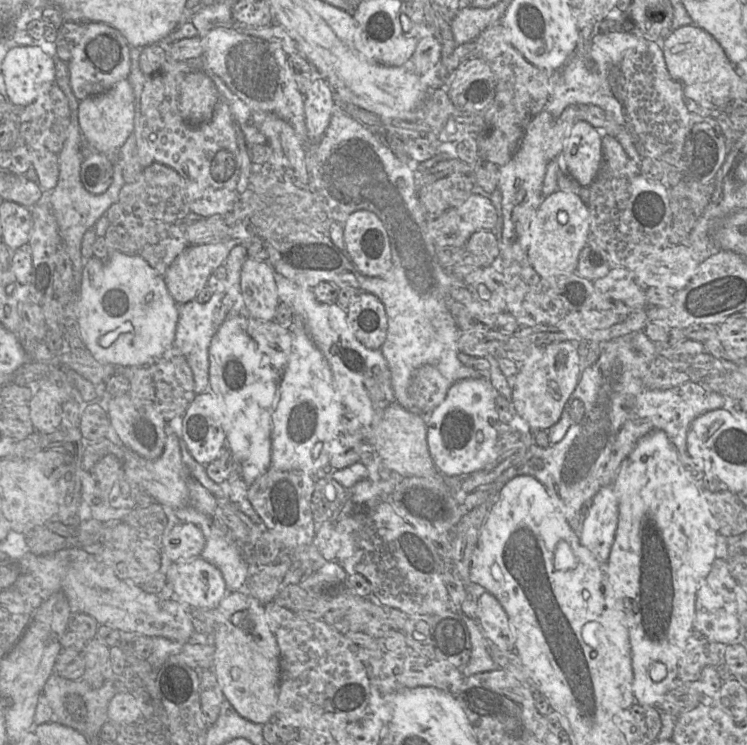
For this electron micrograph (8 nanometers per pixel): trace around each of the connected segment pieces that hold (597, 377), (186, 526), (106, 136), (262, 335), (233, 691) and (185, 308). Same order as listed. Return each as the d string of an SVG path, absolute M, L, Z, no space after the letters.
M631 336L600 343L597 361L581 371L569 401L574 399L584 404L582 420L574 422L564 438L555 444L546 448L531 445L523 458L508 468L500 482L505 485L507 477L533 476L545 486L553 504L578 533L583 522L584 508L600 488L613 485L622 462L636 443L653 430L666 433L684 470L687 469L691 480L698 488L701 487L700 479L703 479L705 473L687 451L687 433L695 418L708 411L729 407L730 403L720 393L691 381L665 390L646 388L636 377L636 351L632 347Z
M179 522L172 526L169 531L167 525L163 535L161 555L167 557L172 563L191 560L201 555L204 546L205 537L198 526L191 523Z
M128 79L119 81L111 89L104 93L80 100L78 109L78 123L85 145L89 147L91 151L97 151L109 156L113 164L114 161L119 161L116 157L116 153L124 144L128 136L133 132L134 112L134 92Z
M247 316L247 332L269 357L272 365L287 364L292 349L292 334L289 329L275 321L261 321Z
M245 590L228 591L215 609L214 659L212 670L224 697L244 718L265 724L276 714L280 683L280 650L269 627L264 605Z
M235 245L224 263L227 277L221 289L212 294L206 303L195 299L185 304L178 304L179 318L176 327L174 346L186 357L194 378L195 394L210 391L209 383L209 347L211 340L221 324L232 313L244 313L240 293L240 274L247 256L244 245Z

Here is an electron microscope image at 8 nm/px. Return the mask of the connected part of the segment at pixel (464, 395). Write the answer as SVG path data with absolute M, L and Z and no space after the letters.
M484 377L459 380L450 386L445 399L426 417L428 450L440 475L446 478L466 476L481 471L494 462L495 446L500 437L496 397L496 390Z

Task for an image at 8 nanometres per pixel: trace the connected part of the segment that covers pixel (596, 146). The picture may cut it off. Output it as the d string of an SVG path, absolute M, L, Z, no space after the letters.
M578 120L564 144L563 156L569 175L581 186L591 185L602 162L603 133Z

